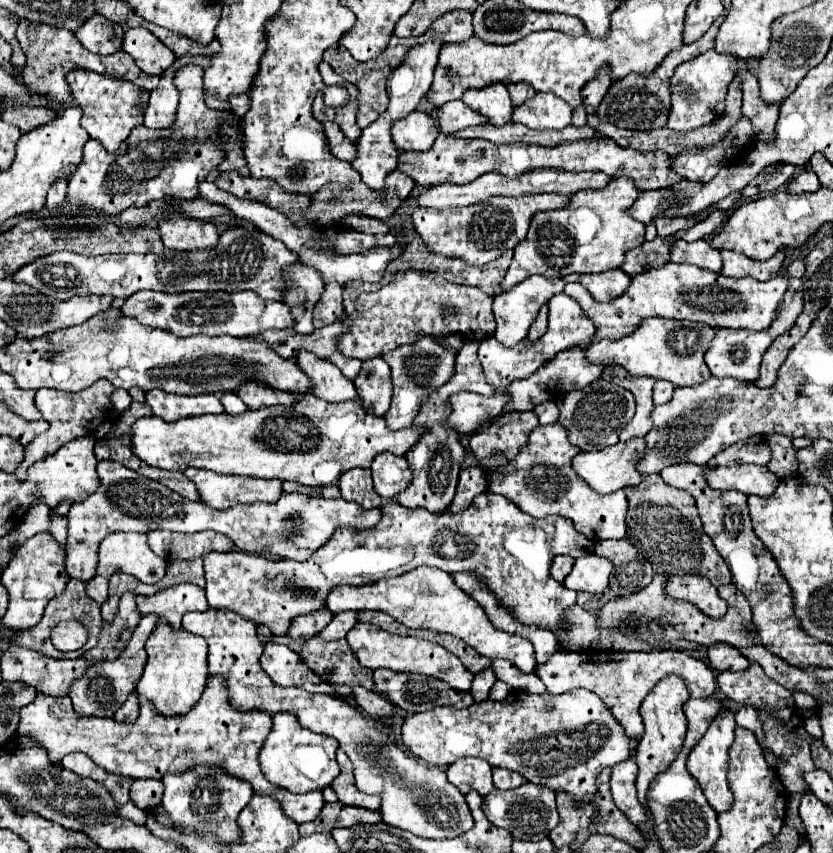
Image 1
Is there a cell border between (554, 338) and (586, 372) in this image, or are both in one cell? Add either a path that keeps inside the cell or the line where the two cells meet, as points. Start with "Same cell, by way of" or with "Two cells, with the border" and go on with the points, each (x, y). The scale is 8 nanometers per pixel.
Two cells, with the border (519, 380), (533, 375), (539, 367), (548, 363), (557, 353), (570, 349), (575, 345), (588, 344)

